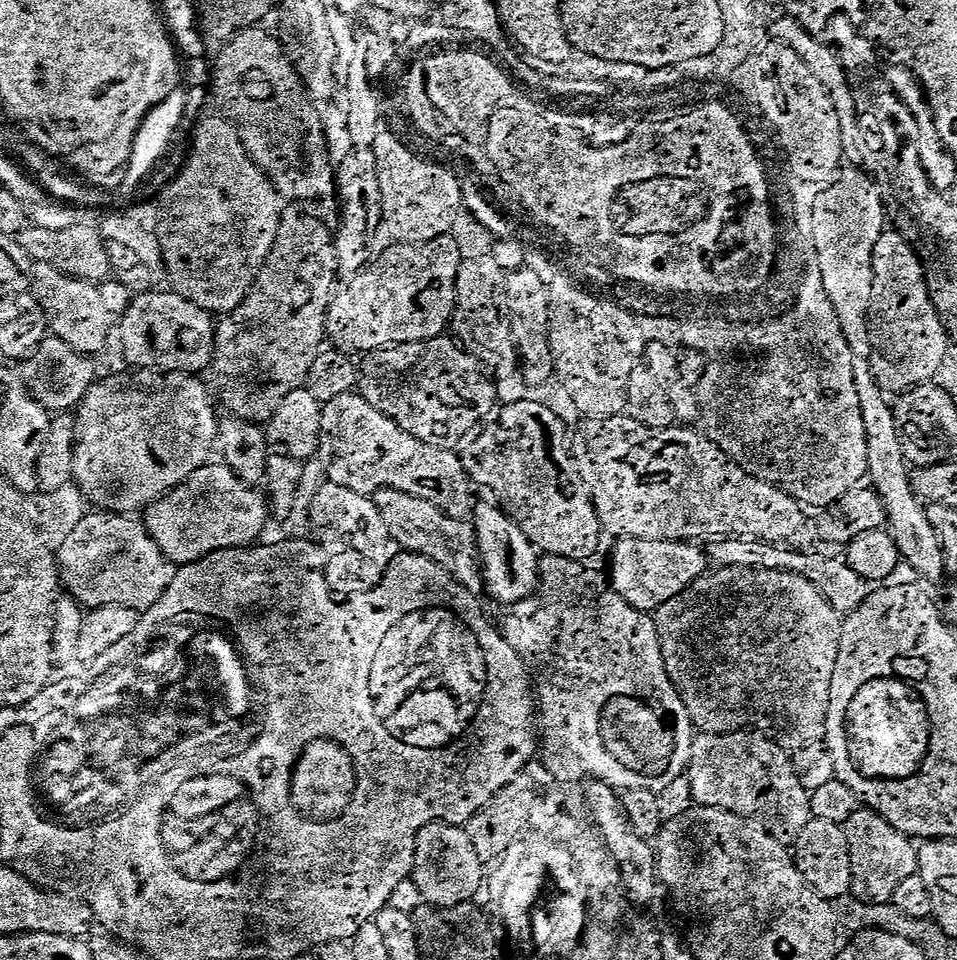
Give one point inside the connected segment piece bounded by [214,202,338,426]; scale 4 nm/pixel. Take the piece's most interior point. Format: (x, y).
(264, 349)

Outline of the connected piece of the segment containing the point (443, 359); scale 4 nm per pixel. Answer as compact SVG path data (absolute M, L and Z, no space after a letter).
M437 338L435 340L423 340L417 344L396 344L392 348L380 348L377 352L367 353L361 359L364 361L359 361L358 364L358 394L362 398L366 398L366 402L370 402L370 406L374 406L374 410L386 414L386 418L390 418L398 426L402 426L402 430L406 430L406 434L414 434L414 438L418 438L430 446L452 450L457 447L455 444L459 442L460 436L466 435L479 420L485 419L484 421L487 421L497 411L498 403L496 404L496 388L492 385L493 377L485 371L480 361L475 356L470 355L469 352L465 352L459 343L447 344L446 341L447 339Z

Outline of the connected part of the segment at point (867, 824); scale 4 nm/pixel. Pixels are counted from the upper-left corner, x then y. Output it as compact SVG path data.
M863 806L847 822L846 831L850 842L855 883L864 887L863 895L872 903L891 902L898 886L902 886L906 878L917 875L920 867L917 845L909 837L903 836L886 818L882 818L882 814Z

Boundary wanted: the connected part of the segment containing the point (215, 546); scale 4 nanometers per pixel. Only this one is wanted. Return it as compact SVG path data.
M209 462L194 470L187 484L179 484L173 492L149 504L142 516L144 527L172 566L199 564L211 552L255 545L268 520L270 501L267 495L259 487L245 484L223 462Z

